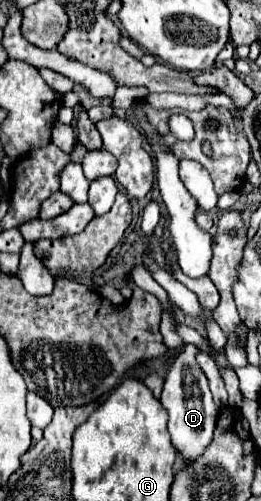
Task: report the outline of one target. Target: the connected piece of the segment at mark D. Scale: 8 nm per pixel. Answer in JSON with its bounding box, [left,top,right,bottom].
[160,346,220,464]

